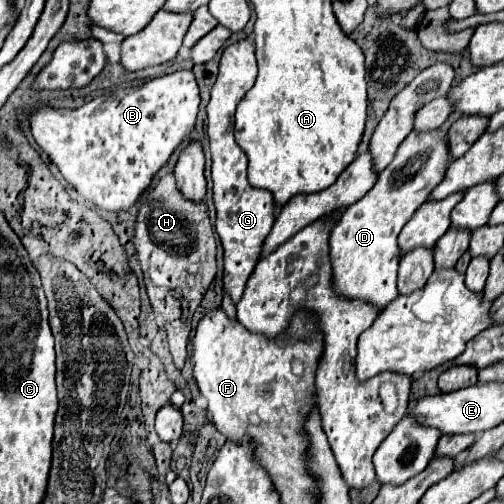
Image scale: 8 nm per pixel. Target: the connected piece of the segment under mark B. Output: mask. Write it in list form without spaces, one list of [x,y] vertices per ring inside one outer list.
[[[178,70],[142,86],[114,90],[108,96],[94,98],[82,108],[50,108],[42,106],[30,114],[30,130],[36,144],[52,158],[62,176],[78,190],[80,196],[104,210],[128,210],[148,188],[152,176],[168,162],[170,154],[190,140],[190,132],[198,114],[198,84],[190,70]]]

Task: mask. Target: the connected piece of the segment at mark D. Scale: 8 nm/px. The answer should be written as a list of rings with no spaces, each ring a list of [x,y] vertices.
[[[436,128],[428,132],[414,130],[408,134],[408,138],[400,144],[394,160],[388,164],[388,168],[384,168],[378,174],[374,188],[362,200],[348,206],[330,232],[330,258],[334,268],[336,292],[340,292],[346,298],[360,298],[378,304],[380,310],[386,308],[398,296],[398,288],[396,288],[398,262],[400,262],[398,234],[404,228],[404,224],[412,218],[412,214],[430,198],[430,192],[436,188],[436,184],[440,184],[440,178],[444,178],[448,164],[450,164],[450,152],[448,152],[446,132]]]

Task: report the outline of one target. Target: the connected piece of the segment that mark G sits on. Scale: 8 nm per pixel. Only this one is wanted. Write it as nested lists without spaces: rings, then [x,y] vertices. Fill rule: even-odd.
[[[240,40],[228,46],[220,60],[220,74],[212,86],[212,96],[208,102],[208,136],[210,136],[210,152],[212,152],[212,198],[216,206],[216,232],[220,236],[224,248],[224,290],[230,292],[232,300],[238,302],[246,280],[250,278],[252,270],[256,268],[264,238],[268,236],[274,224],[276,206],[272,202],[272,194],[268,190],[252,188],[246,178],[248,158],[240,150],[234,140],[232,124],[234,124],[234,110],[244,94],[254,86],[256,80],[256,56],[254,44],[250,40]]]

